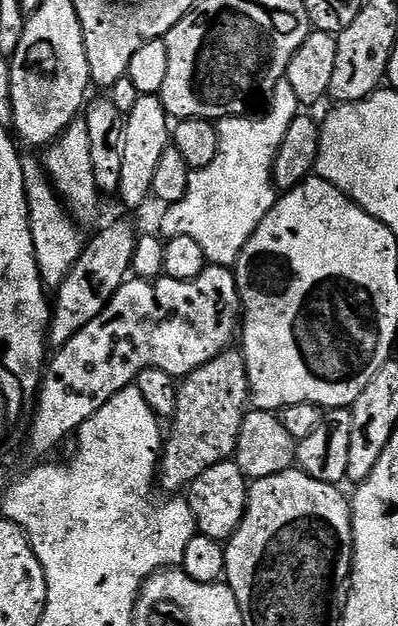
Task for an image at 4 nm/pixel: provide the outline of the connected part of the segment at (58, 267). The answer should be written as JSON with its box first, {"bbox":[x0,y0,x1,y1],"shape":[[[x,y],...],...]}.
{"bbox":[22,155,84,290],"shape":[[[23,155],[22,169],[24,170],[24,190],[28,198],[32,242],[36,246],[36,262],[42,275],[42,283],[47,289],[56,290],[65,282],[74,264],[80,258],[84,247],[84,235],[82,236],[81,232],[83,229],[66,211],[66,206],[58,197],[58,191],[51,184],[43,161],[39,157],[37,160],[34,156]]]}

